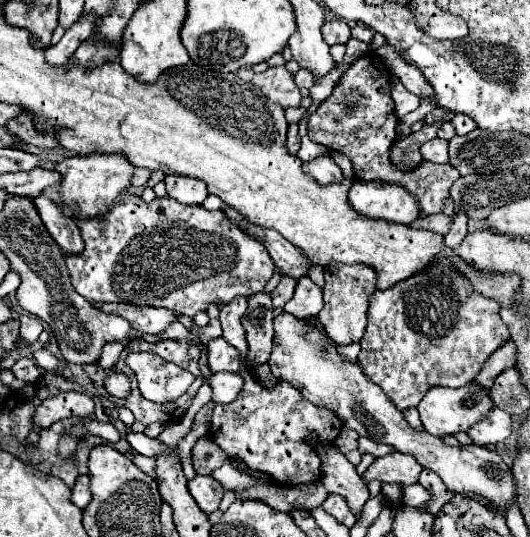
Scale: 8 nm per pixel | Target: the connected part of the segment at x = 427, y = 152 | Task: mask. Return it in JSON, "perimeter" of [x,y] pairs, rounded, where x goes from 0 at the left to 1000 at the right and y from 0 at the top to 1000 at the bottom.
{"perimeter":[[[834,257],[808,261],[804,268],[796,268],[792,283],[796,283],[800,298],[826,302],[826,305],[842,305],[845,302],[845,264],[834,261]]]}

